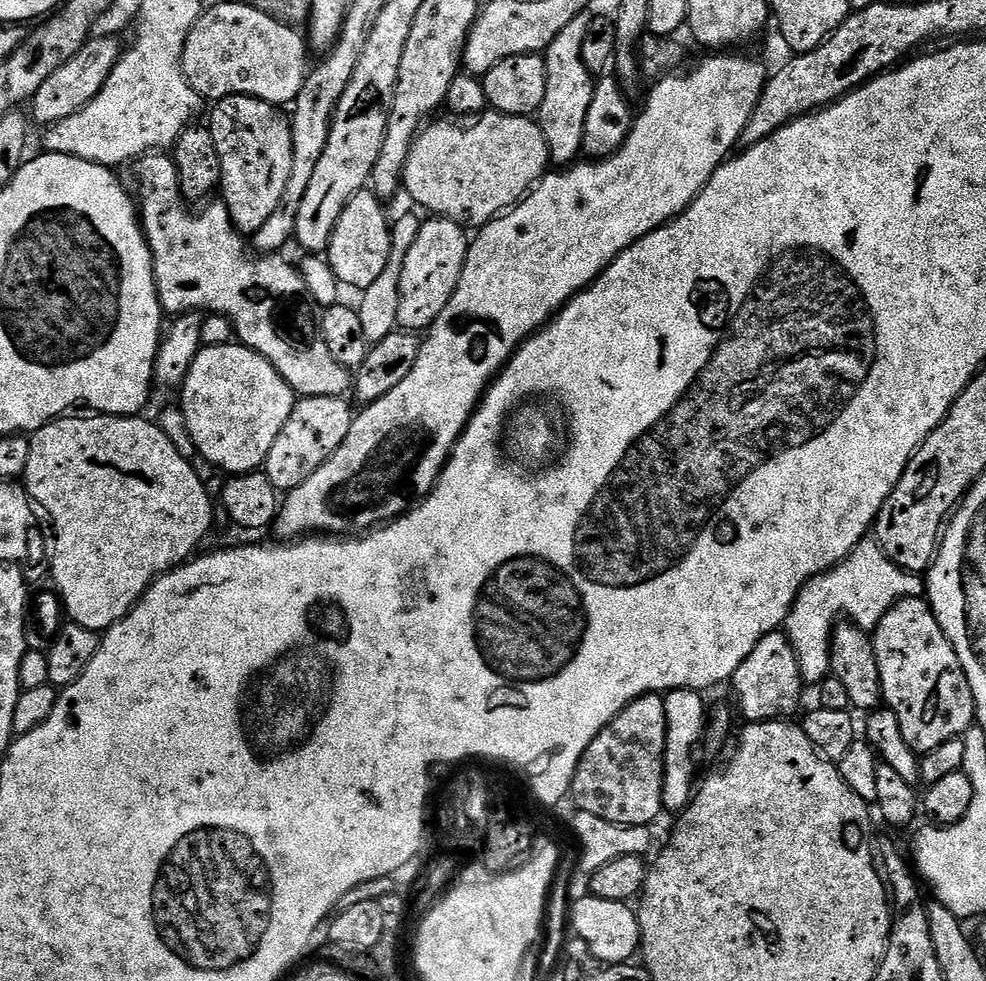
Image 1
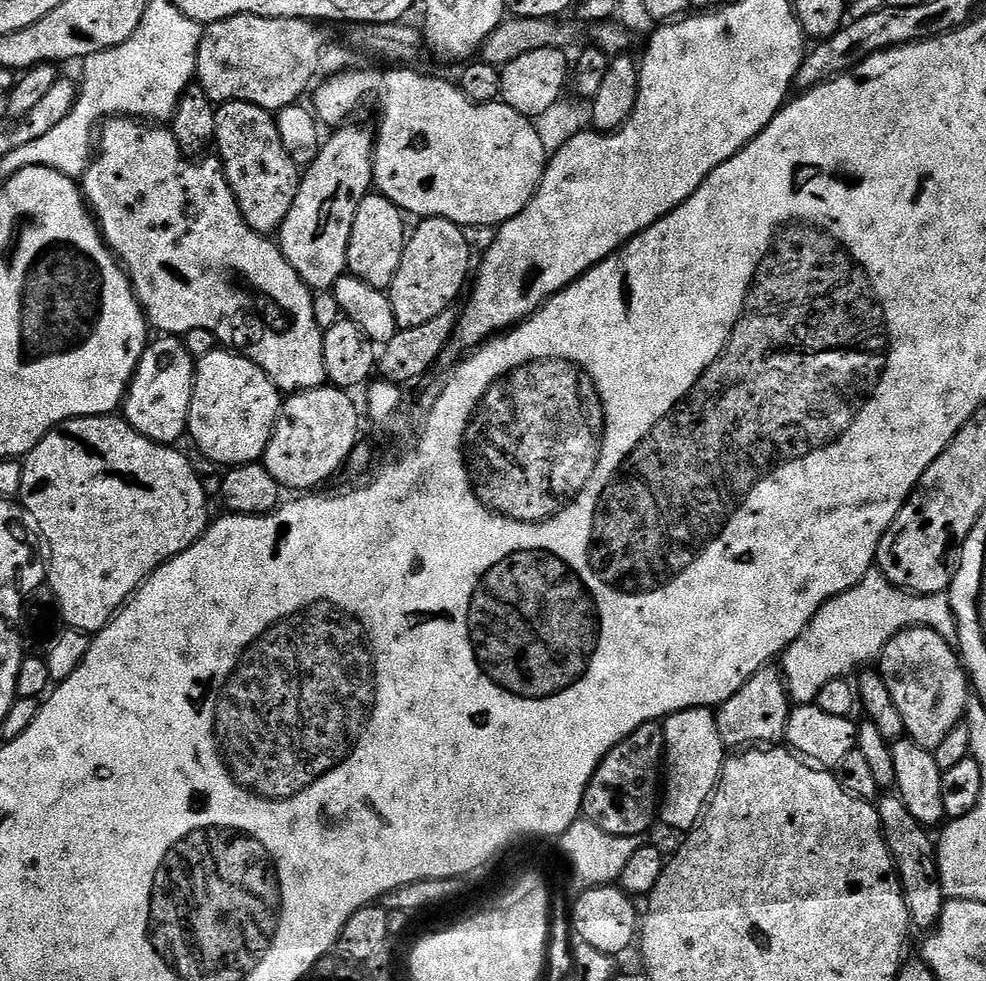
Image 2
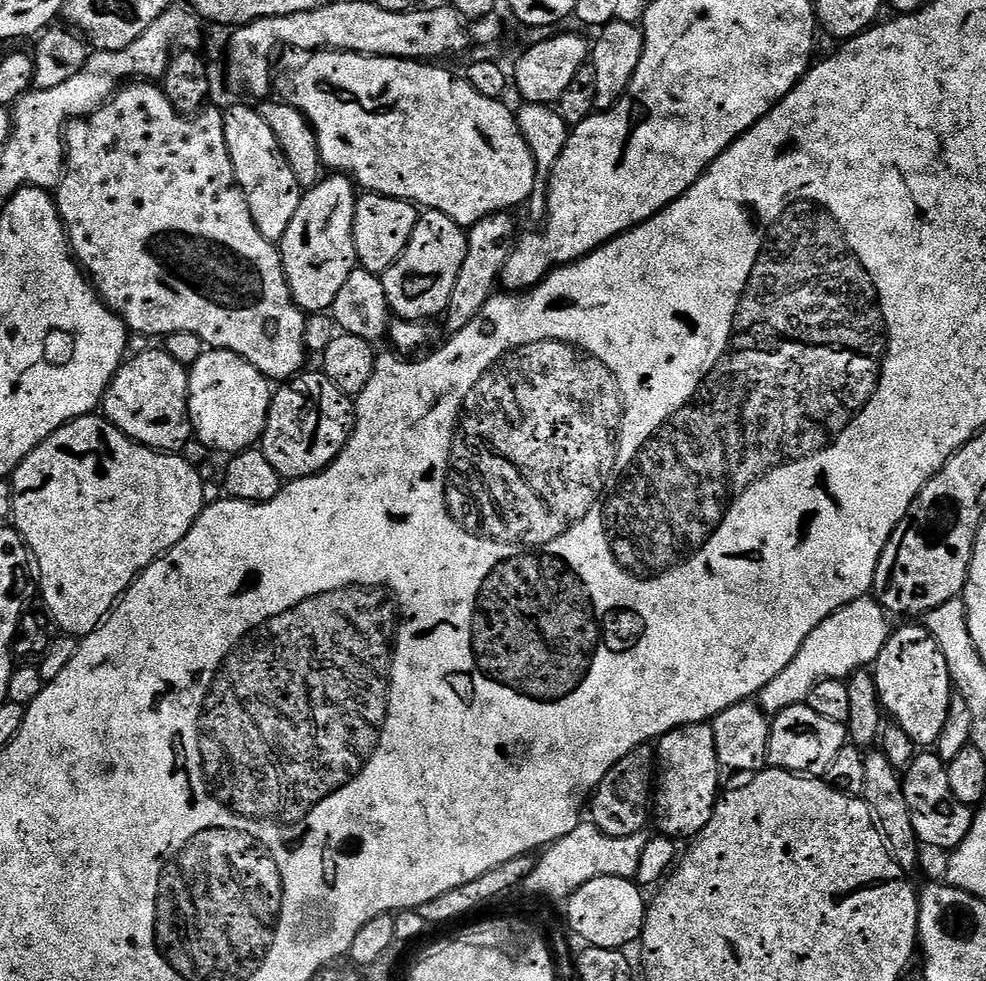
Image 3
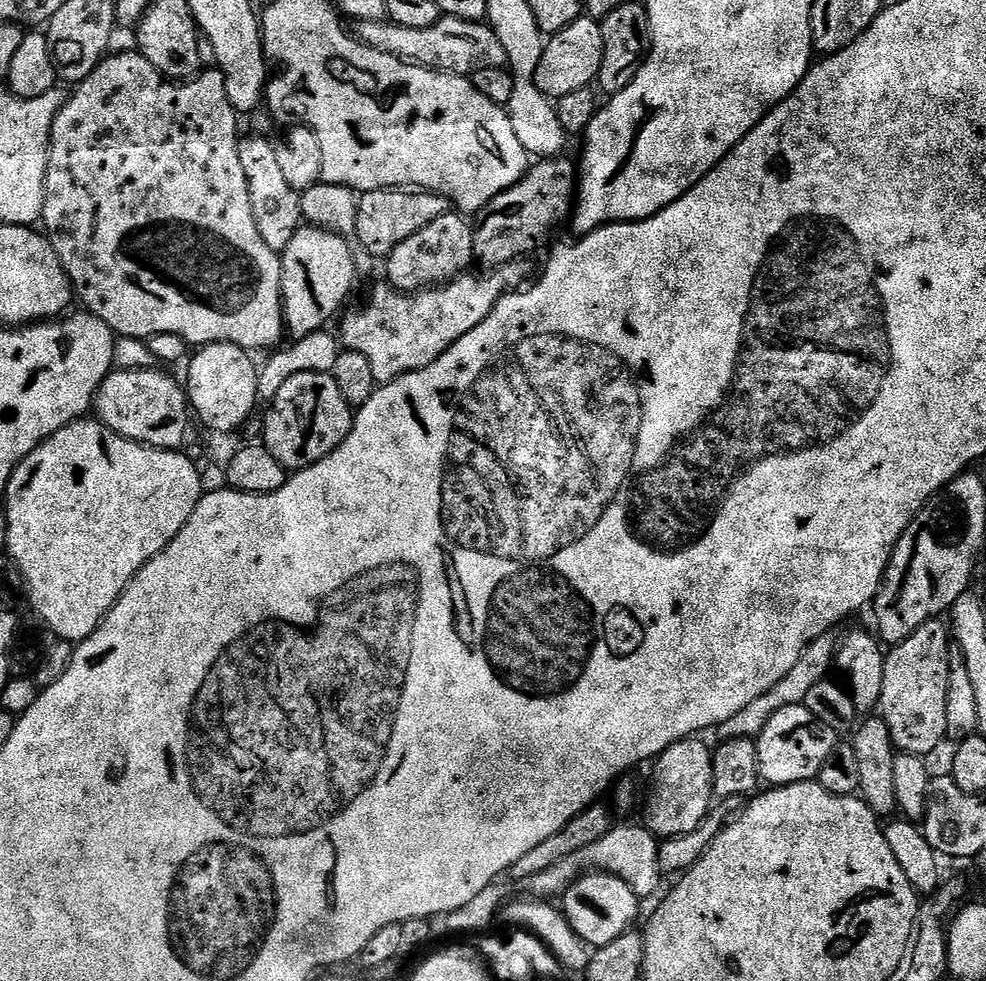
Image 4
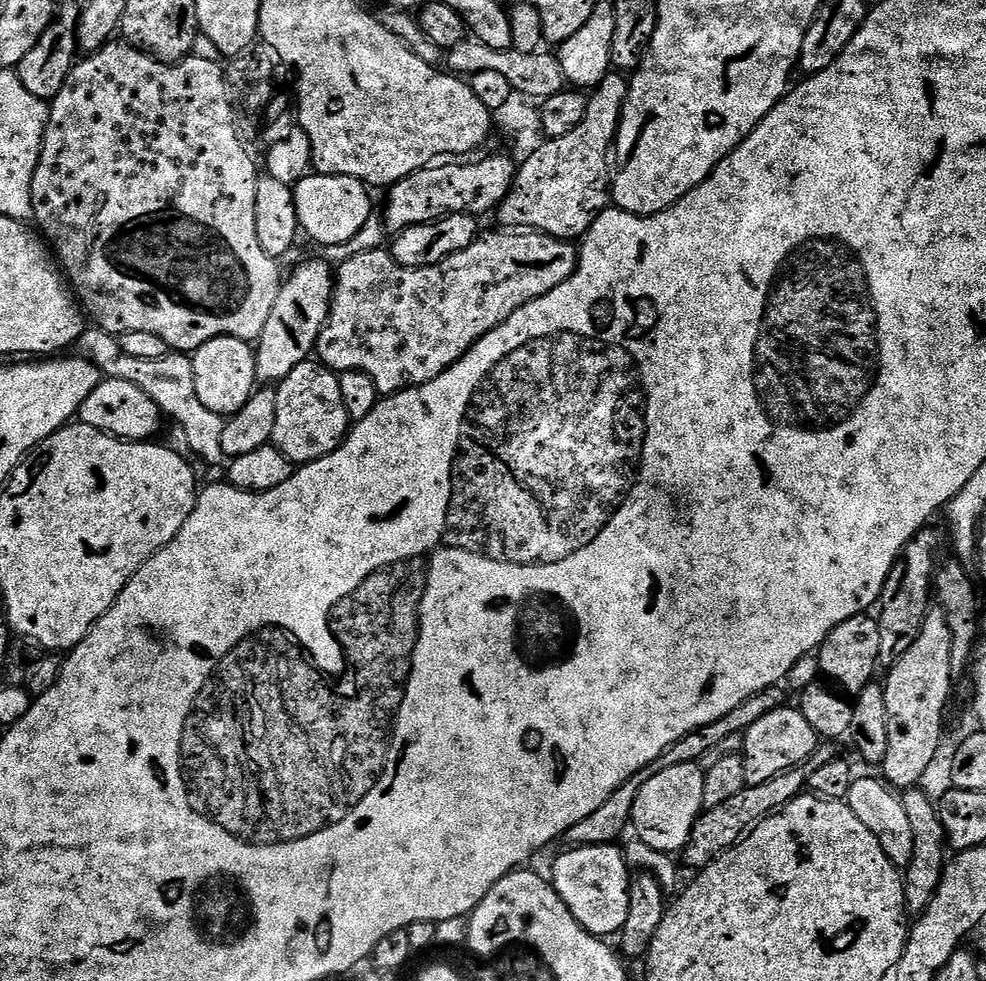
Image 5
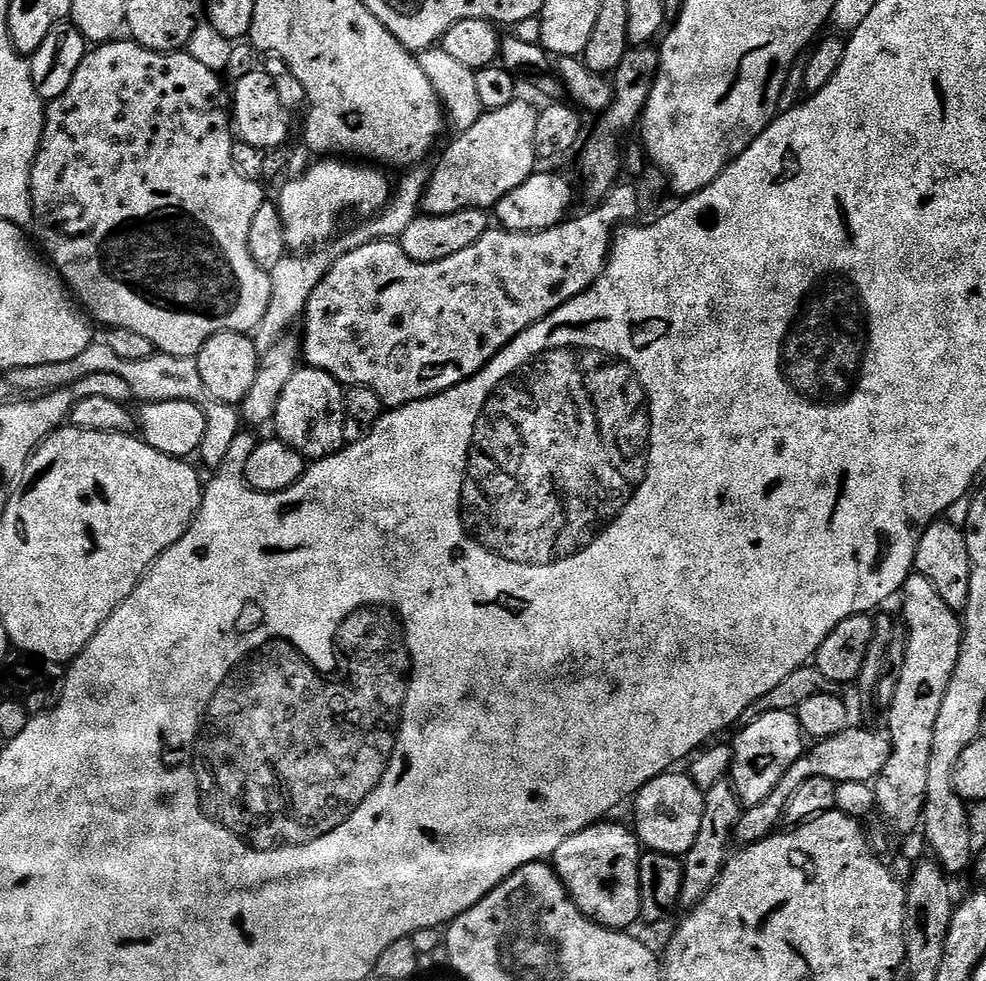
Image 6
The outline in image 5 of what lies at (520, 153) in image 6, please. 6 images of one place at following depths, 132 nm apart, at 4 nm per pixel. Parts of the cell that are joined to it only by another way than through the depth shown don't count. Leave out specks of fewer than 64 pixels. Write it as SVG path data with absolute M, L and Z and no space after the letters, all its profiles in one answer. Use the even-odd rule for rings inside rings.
M511 155L484 156L473 164L460 163L464 162L440 162L435 166L425 166L391 185L387 189L388 201L384 204L382 215L385 229L395 234L410 226L440 220L444 216L465 212L467 216L480 218L483 212L491 213L498 208L516 177L517 165Z

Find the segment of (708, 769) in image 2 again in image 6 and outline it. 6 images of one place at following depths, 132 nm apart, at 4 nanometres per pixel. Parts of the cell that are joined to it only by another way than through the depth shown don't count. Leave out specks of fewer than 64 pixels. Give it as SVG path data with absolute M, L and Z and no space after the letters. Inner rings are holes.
M669 770L655 776L641 786L634 797L636 803L636 824L634 831L643 847L649 852L661 852L682 858L694 846L698 830L702 826L704 813L704 792L688 774Z

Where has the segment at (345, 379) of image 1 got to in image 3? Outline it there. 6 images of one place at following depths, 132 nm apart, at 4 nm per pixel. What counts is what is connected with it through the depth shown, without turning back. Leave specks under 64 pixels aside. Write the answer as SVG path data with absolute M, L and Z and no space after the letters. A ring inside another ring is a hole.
M132 82L127 86L121 87L112 99L107 100L97 112L92 112L88 116L81 116L79 120L68 121L68 127L64 129L64 147L66 149L66 167L64 176L60 179L59 188L55 189L54 199L56 208L60 212L60 220L64 224L64 229L68 232L68 242L70 251L78 261L81 268L90 277L91 283L97 292L100 293L101 300L128 325L133 333L141 332L144 336L157 336L163 338L169 336L172 332L178 330L190 330L190 334L198 334L198 338L202 338L202 342L209 349L223 350L233 352L242 358L246 358L246 362L250 362L257 368L262 375L268 377L272 382L287 382L297 375L305 367L304 356L306 357L306 349L304 345L304 335L306 334L306 314L294 302L292 291L288 285L288 279L284 273L284 263L280 261L280 254L277 245L271 240L262 238L262 234L258 234L258 226L254 226L254 218L250 218L250 206L246 206L246 194L242 194L242 190L236 184L236 175L234 174L234 162L230 162L230 150L226 150L226 126L224 125L224 112L221 109L212 108L213 106L205 106L196 113L195 116L184 116L178 110L174 110L174 106L170 102L170 98L166 98L163 87L157 86L152 82Z

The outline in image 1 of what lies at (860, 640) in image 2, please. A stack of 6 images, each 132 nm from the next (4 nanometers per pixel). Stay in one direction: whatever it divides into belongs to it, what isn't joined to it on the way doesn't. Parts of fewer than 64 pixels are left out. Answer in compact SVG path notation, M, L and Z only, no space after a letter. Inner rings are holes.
M865 538L842 563L831 568L829 572L820 573L813 580L807 580L800 587L800 593L796 595L794 606L783 626L788 641L794 646L798 670L805 685L819 685L829 675L828 646L832 629L841 618L847 618L862 631L872 634L884 615L896 605L897 600L920 598L925 592L925 577L902 570L897 564L890 562L875 538Z

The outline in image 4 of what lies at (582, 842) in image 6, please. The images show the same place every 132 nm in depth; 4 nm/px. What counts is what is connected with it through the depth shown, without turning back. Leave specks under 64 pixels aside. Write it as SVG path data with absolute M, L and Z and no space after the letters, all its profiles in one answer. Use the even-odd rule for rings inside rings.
M590 872L575 880L568 891L563 893L562 911L568 919L570 927L585 945L593 949L606 946L606 942L614 942L624 932L633 927L636 920L636 904L638 898L617 876L608 876L604 872Z

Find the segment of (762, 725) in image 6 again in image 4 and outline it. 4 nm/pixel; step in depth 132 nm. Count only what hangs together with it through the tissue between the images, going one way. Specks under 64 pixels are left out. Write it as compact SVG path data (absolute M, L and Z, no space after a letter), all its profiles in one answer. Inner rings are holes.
M795 704L786 706L786 710L778 710L755 741L758 774L765 785L807 784L819 777L826 758L830 758L830 750L836 748L838 734L830 730L826 722L818 722L818 718L814 718L803 704Z

